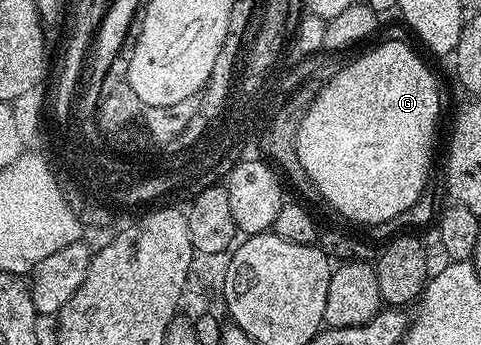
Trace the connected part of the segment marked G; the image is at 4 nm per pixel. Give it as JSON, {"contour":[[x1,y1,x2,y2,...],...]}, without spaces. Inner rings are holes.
{"contour":[[385,42,382,46,377,46,374,50,366,52,362,58,357,58,353,63,342,65,341,70,333,78,322,85,321,91,317,94,317,99,309,105,306,110,299,136,297,137,297,155,299,162,305,169,305,177,313,186,342,214,345,218,350,218,353,222,362,222,365,228,391,220,399,216,399,212,407,212,415,200,430,185,429,165,433,162,433,141,437,138,437,121,441,118,441,94,437,91,437,78,429,71,429,66,408,46,405,42]]}

